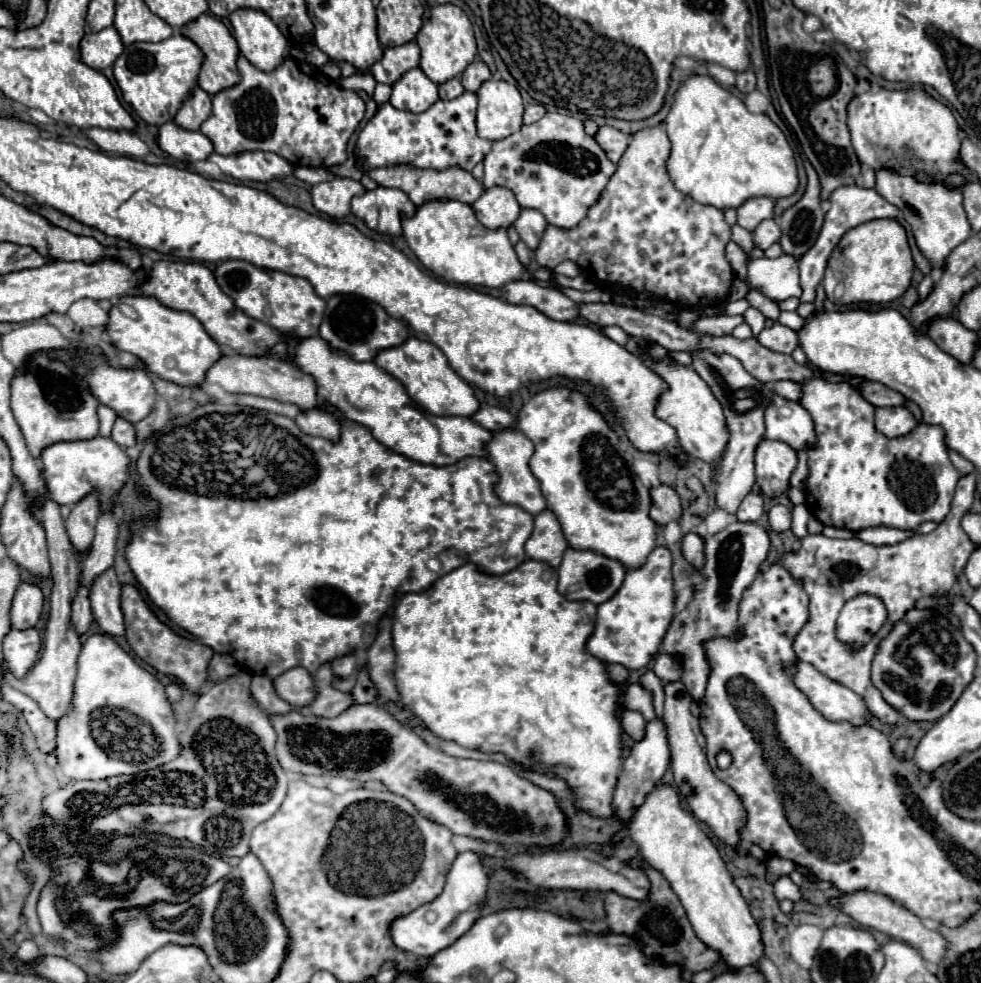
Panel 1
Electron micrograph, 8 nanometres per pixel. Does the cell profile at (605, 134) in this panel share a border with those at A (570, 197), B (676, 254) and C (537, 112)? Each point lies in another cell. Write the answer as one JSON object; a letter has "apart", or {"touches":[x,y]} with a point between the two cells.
{"A":{"touches":[604,151]},"B":{"touches":[625,151]},"C":"apart"}

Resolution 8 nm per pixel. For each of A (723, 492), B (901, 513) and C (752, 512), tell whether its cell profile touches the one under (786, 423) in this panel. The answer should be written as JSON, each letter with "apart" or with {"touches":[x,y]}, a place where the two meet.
{"A":{"touches":[764,414]},"B":{"touches":[813,425]},"C":"apart"}

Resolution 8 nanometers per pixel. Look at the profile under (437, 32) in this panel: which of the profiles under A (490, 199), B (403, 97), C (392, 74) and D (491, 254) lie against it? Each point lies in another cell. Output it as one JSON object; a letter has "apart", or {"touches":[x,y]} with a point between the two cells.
{"A":"apart","B":{"touches":[428,77]},"C":{"touches":[419,50]},"D":"apart"}

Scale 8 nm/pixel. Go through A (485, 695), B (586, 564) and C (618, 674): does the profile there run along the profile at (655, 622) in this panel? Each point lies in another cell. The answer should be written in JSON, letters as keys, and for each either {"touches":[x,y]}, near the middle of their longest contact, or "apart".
{"A":{"touches":[590,636]},"B":{"touches":[616,592]},"C":{"touches":[621,665]}}

